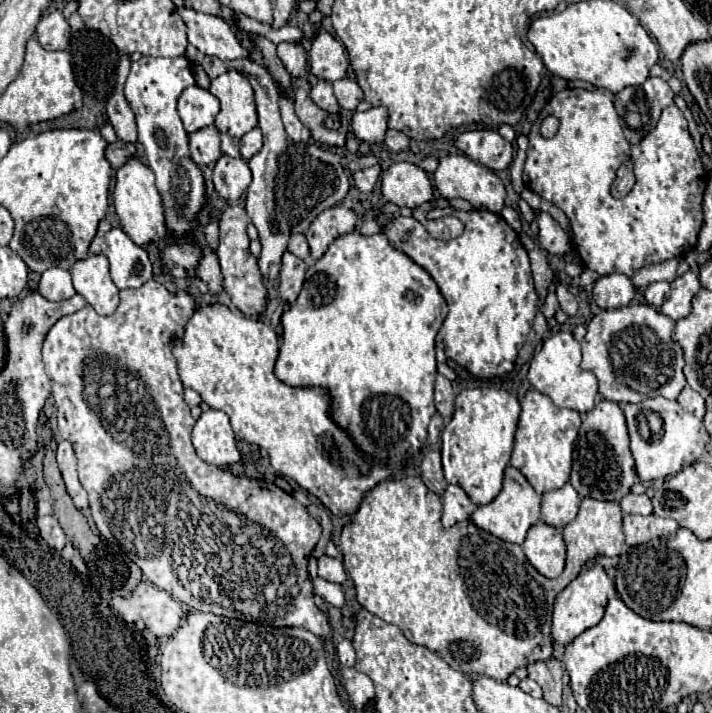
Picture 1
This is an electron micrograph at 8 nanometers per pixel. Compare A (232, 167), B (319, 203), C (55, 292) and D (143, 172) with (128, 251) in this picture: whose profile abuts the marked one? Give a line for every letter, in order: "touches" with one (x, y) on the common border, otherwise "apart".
A: apart
B: apart
C: apart
D: touches (131, 238)

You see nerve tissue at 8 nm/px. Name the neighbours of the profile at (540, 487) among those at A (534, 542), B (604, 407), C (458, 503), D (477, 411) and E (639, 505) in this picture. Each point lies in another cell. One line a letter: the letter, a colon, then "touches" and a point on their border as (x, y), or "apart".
A: apart
B: touches (573, 448)
C: apart
D: touches (515, 432)
E: apart

